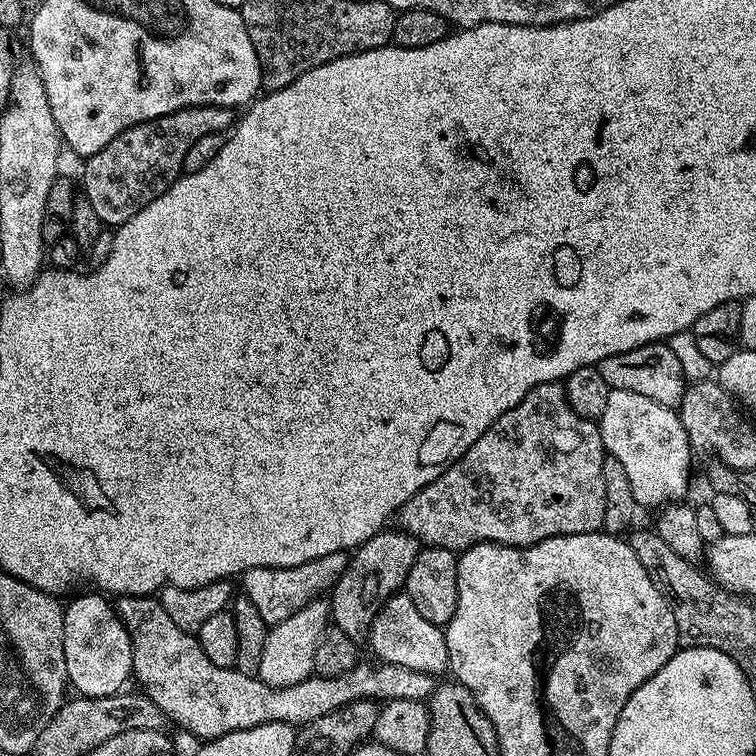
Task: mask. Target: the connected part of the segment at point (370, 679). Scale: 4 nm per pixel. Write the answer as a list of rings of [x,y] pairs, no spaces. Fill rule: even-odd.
[[[122,596],[115,601],[114,607],[124,623],[130,636],[132,651],[132,676],[137,680],[139,691],[162,710],[169,721],[172,720],[180,728],[185,728],[192,736],[201,736],[201,741],[216,740],[238,730],[246,730],[254,726],[262,726],[266,722],[286,722],[293,726],[303,726],[314,722],[314,718],[322,718],[322,714],[330,714],[330,710],[338,710],[354,700],[374,700],[387,702],[389,700],[422,700],[427,701],[438,683],[437,677],[430,672],[413,670],[407,666],[386,664],[383,662],[361,662],[354,665],[346,674],[337,676],[310,675],[298,686],[275,688],[262,682],[259,676],[247,676],[235,668],[214,666],[206,652],[202,650],[199,639],[193,633],[179,628],[170,619],[170,614],[162,610],[159,599],[152,596]]]

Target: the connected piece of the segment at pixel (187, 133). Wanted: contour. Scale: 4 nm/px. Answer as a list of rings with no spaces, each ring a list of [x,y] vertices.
[[[192,107],[160,119],[147,120],[138,126],[130,126],[130,130],[122,130],[122,134],[106,142],[98,154],[83,161],[83,199],[94,208],[104,226],[125,224],[182,175],[186,150],[190,150],[198,138],[206,138],[206,134],[227,133],[233,122],[231,109]]]

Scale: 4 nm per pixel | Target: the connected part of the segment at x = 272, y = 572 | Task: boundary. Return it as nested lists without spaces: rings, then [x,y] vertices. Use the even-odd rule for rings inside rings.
[[[335,552],[317,560],[308,560],[302,566],[255,568],[243,573],[242,595],[254,602],[258,614],[262,614],[264,621],[271,626],[290,618],[290,614],[302,610],[302,606],[306,606],[311,600],[323,597],[335,584],[336,579],[344,573],[347,564],[348,556],[343,552]]]

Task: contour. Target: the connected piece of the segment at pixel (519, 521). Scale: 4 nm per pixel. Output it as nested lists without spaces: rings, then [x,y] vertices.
[[[563,383],[539,384],[529,390],[526,398],[522,398],[522,402],[518,402],[518,406],[506,410],[506,414],[502,414],[502,418],[498,418],[498,422],[494,422],[494,426],[490,426],[490,430],[486,430],[486,434],[482,434],[482,438],[478,438],[478,442],[469,446],[466,454],[462,454],[462,458],[458,458],[443,474],[434,478],[434,482],[422,486],[422,490],[418,490],[418,494],[414,494],[414,498],[410,498],[398,509],[399,527],[416,537],[421,545],[448,548],[457,554],[466,548],[473,548],[475,544],[509,544],[515,548],[527,548],[529,544],[537,544],[546,538],[601,531],[604,527],[604,515],[606,514],[606,482],[602,478],[602,462],[605,455],[599,423],[579,416],[573,410],[564,393]]]

